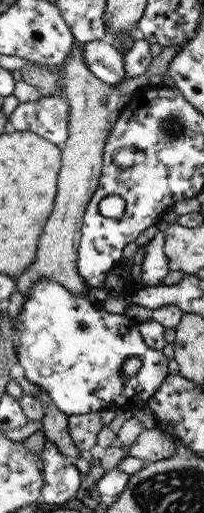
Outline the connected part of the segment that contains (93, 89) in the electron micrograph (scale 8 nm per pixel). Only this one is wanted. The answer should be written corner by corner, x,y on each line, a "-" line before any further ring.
73,41
73,48
65,60
63,71
60,70
60,93
69,104
68,136
60,146
61,167
57,177
57,198
53,212
43,228
39,239
36,260
25,270
16,283
18,291
25,297
31,294
31,288
41,280
58,281
71,294
86,294
89,292
85,279
79,274
78,248
81,238
81,227
87,205
97,191
104,162
104,146
121,110
141,88
149,86
151,74
166,74
169,63
175,54
187,44
187,41
165,47
155,56
149,69
143,75
127,78
121,87
113,87
99,80
87,67
83,57
83,44

